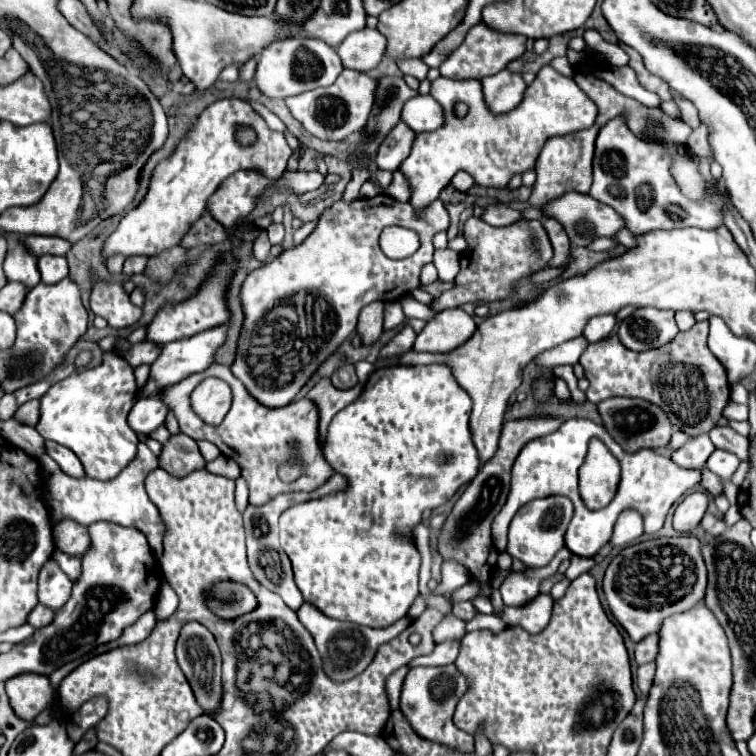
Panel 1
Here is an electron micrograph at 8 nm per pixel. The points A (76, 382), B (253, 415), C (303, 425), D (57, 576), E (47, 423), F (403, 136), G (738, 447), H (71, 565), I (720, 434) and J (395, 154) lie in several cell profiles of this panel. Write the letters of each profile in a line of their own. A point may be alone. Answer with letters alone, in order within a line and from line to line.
A E
B C
D
F J
G I
H

